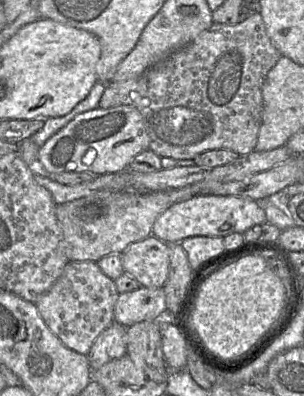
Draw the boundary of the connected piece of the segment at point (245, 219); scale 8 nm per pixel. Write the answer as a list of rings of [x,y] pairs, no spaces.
[[[197,195],[166,209],[156,219],[152,235],[168,244],[175,244],[194,236],[225,237],[232,233],[243,234],[251,227],[266,222],[263,204],[258,201],[231,195]]]

